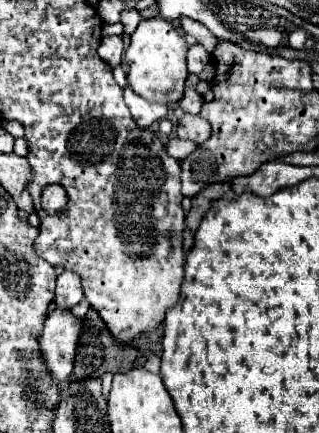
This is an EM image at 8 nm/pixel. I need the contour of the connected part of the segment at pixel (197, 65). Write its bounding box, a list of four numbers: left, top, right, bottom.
[187,45,209,75]

